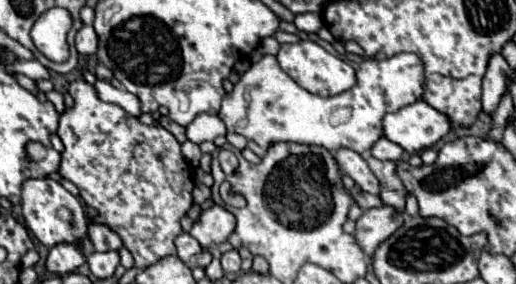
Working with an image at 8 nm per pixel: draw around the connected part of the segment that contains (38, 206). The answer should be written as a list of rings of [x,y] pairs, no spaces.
[[[30,179],[22,185],[22,217],[26,229],[46,247],[60,243],[78,243],[84,247],[88,241],[88,223],[82,203],[52,179]]]

